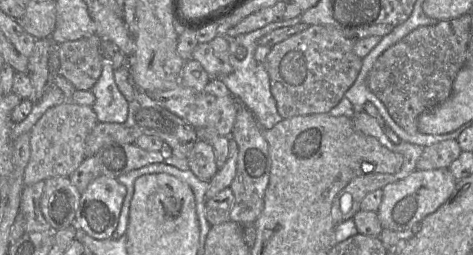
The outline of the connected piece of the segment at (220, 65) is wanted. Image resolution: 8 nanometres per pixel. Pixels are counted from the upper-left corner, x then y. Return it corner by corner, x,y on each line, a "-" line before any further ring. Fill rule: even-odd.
216,36
207,43
199,43
193,50
192,60
198,61
211,79
218,79
232,72
229,44
224,36

